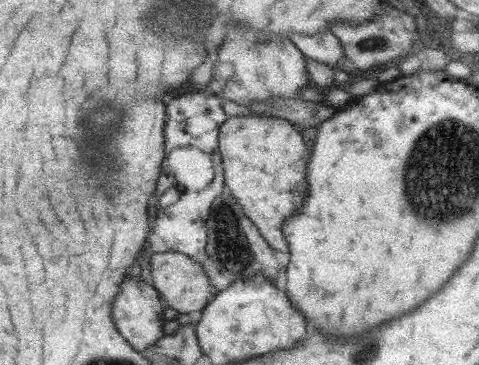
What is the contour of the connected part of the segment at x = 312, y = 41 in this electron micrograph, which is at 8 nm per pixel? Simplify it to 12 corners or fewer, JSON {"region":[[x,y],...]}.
{"region":[[291,36],[305,58],[332,69],[343,60],[337,36]]}

